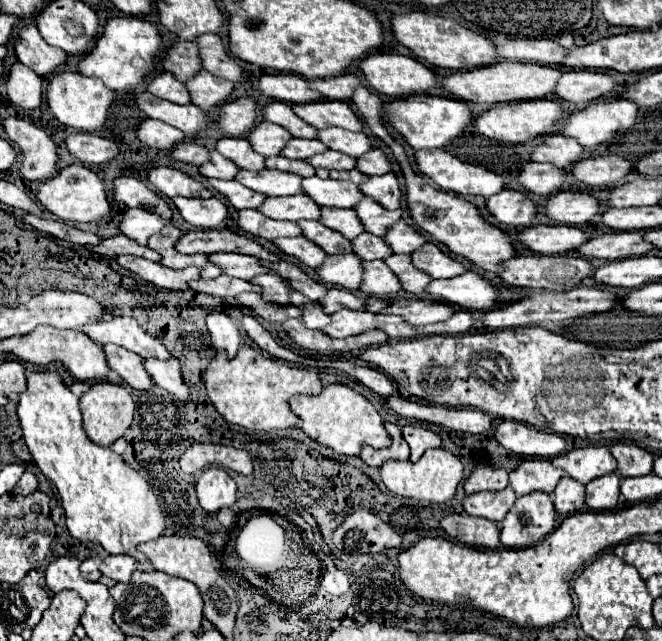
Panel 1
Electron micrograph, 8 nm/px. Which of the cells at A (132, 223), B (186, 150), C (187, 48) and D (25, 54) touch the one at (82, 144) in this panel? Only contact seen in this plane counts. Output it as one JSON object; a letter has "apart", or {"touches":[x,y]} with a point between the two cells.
{"A":"apart","B":"apart","C":"apart","D":"apart"}

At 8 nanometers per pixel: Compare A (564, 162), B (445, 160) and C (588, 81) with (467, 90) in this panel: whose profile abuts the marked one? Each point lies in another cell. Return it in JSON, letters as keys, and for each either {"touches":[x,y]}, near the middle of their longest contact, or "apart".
{"A":"apart","B":"apart","C":{"touches":[558,81]}}

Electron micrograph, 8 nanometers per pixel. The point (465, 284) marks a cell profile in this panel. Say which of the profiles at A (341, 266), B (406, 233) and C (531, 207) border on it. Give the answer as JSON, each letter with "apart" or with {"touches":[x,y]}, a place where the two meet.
{"A":"apart","B":"apart","C":"apart"}

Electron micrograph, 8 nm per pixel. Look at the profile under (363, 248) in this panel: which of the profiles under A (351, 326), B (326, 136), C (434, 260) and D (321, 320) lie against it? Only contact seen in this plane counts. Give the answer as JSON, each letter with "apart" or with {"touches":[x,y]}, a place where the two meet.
{"A":"apart","B":"apart","C":"apart","D":"apart"}

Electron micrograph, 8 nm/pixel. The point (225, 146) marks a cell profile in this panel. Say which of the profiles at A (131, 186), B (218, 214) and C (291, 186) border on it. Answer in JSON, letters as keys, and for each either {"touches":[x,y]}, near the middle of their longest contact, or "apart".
{"A":"apart","B":"apart","C":{"touches":[253,170]}}

